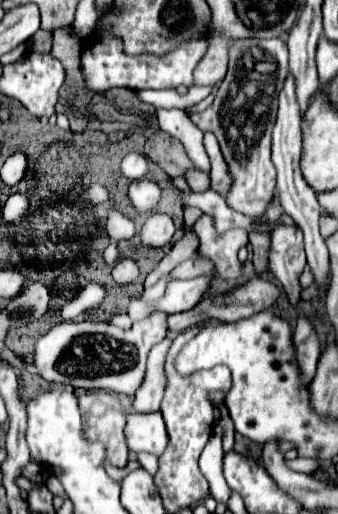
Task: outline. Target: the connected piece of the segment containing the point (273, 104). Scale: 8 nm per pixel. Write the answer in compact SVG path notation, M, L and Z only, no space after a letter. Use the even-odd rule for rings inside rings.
M245 39L235 43L229 53L229 71L215 93L213 105L191 117L201 131L215 133L233 179L225 201L243 215L261 215L275 189L271 131L277 117L277 95L285 75L289 75L287 63L287 43L281 39Z

